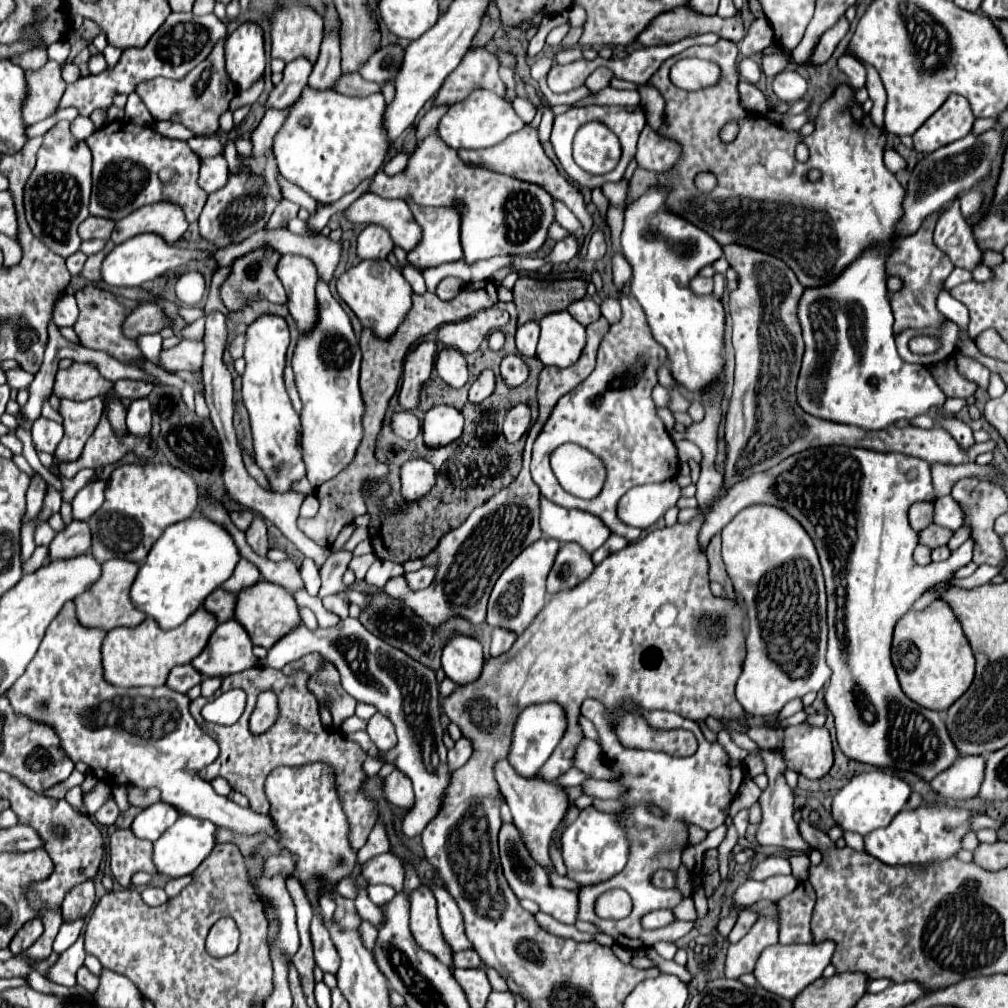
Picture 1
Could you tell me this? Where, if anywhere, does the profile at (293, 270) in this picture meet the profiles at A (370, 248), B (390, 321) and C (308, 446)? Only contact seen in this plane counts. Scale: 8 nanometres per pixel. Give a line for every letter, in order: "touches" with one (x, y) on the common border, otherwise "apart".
A: apart
B: apart
C: touches (317, 309)

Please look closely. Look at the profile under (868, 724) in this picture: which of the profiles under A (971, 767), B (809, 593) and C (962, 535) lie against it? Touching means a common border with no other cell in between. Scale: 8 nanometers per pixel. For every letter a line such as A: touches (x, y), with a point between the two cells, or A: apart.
A: touches (945, 769)
B: touches (819, 563)
C: touches (961, 544)

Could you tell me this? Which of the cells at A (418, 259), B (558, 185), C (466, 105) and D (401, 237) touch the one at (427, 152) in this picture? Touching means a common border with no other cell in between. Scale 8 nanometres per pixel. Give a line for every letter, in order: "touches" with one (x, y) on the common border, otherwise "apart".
A: touches (459, 222)
B: touches (504, 174)
C: touches (445, 142)
D: touches (388, 198)

